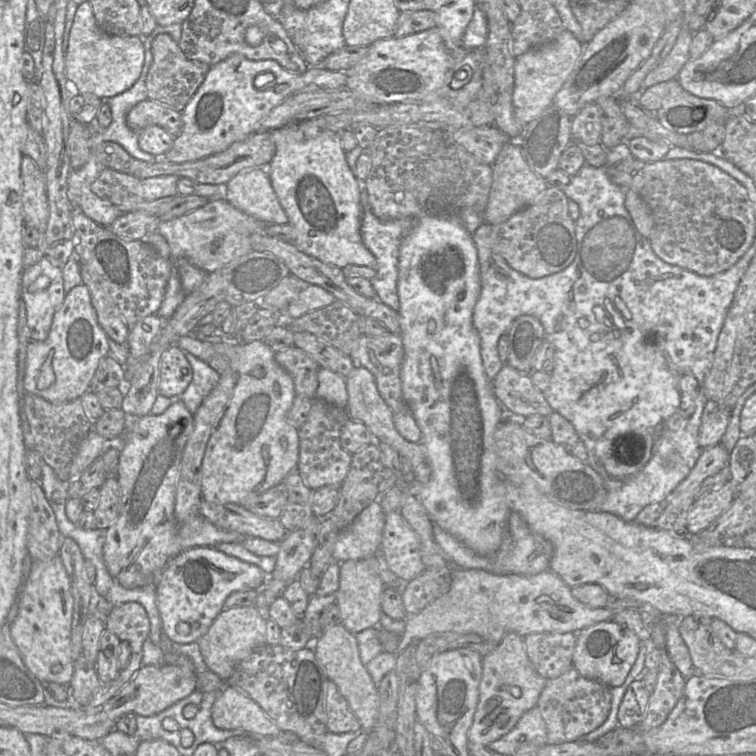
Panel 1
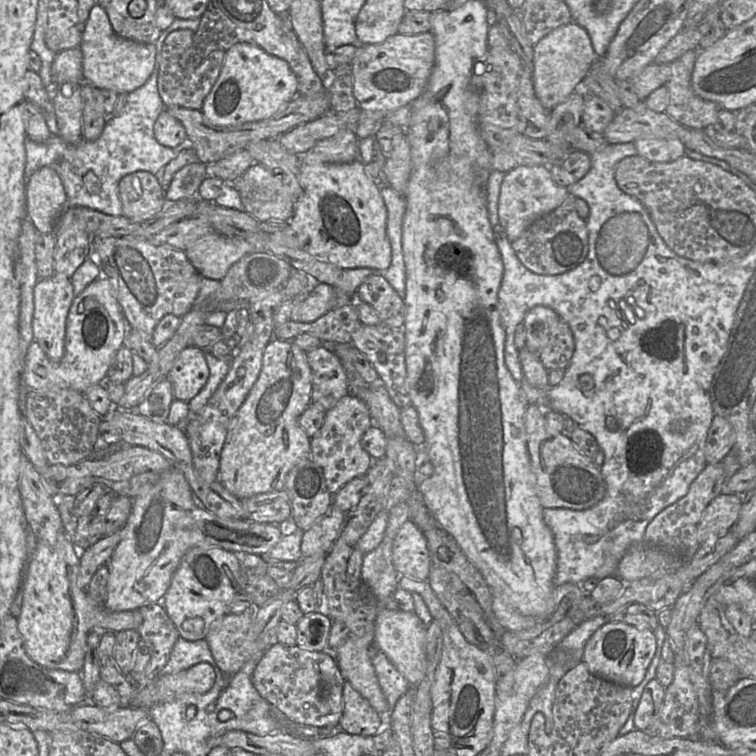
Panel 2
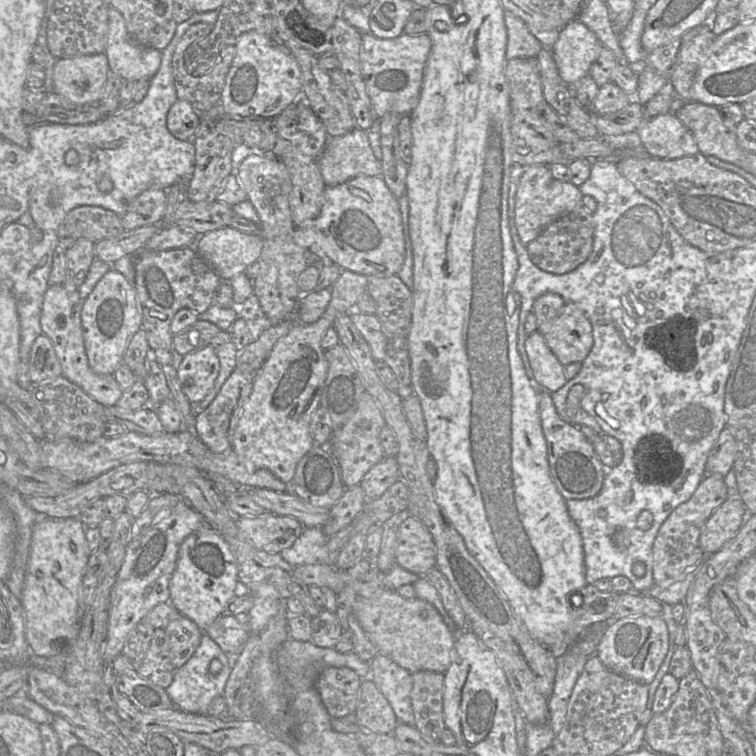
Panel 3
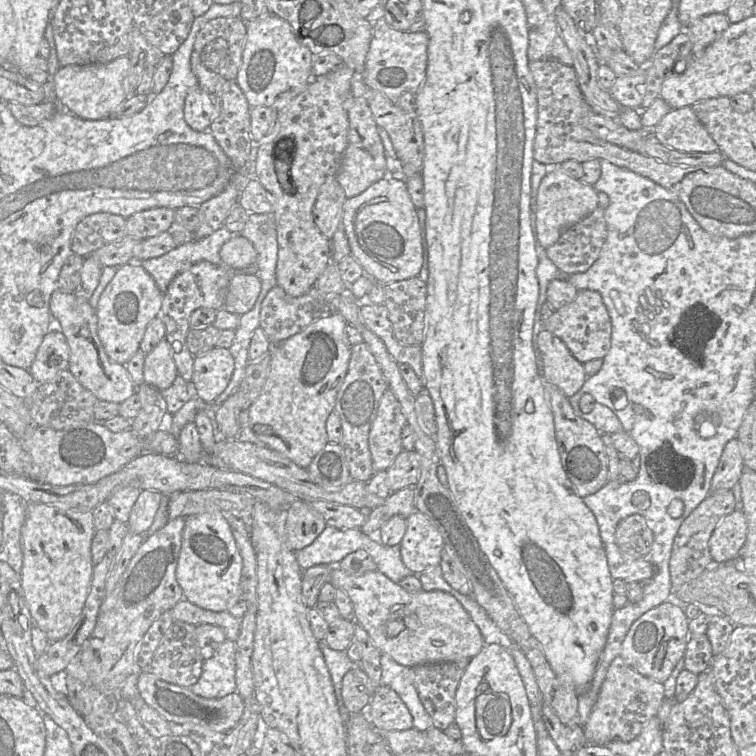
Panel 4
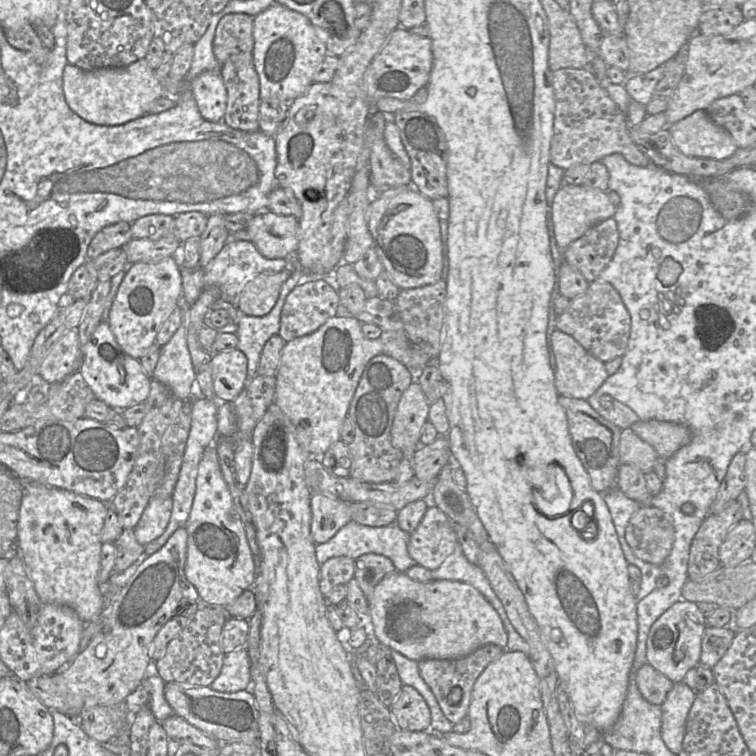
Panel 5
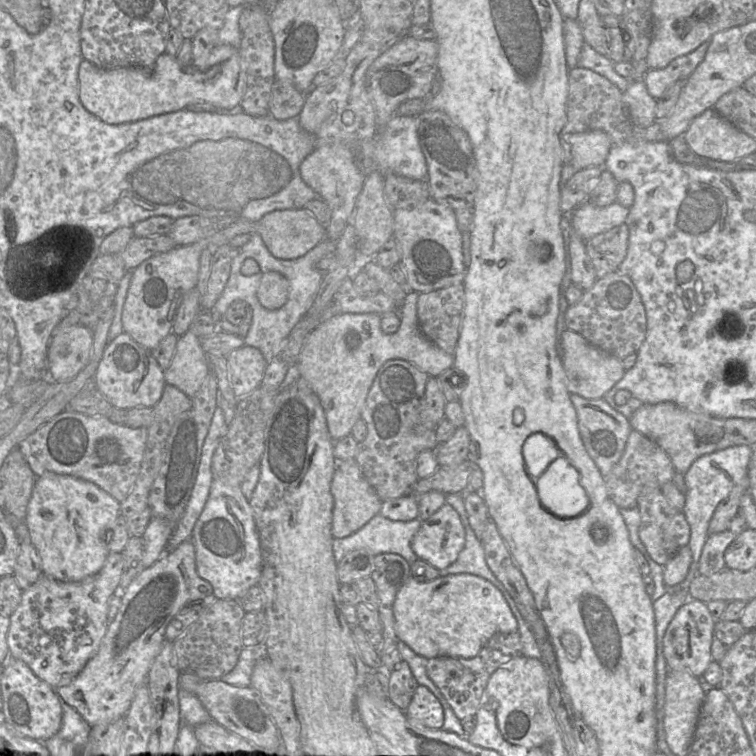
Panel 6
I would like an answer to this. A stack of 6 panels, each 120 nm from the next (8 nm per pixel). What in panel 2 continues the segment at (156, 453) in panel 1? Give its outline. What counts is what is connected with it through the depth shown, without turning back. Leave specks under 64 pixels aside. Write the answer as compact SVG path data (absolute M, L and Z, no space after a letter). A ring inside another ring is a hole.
M176 467L162 473L159 481L148 492L132 499L131 512L125 525L126 537L116 546L108 562L110 573L104 607L114 612L134 611L150 603L160 603L181 557L191 548L216 547L263 555L283 536L279 524L260 523L247 518L222 518L209 512L193 497L188 481Z

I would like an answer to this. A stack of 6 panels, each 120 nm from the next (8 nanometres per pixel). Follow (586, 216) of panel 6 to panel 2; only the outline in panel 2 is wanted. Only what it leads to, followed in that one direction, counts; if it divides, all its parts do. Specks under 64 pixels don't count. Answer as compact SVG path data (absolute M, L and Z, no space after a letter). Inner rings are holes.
M523 165L515 167L504 174L501 184L497 204L499 224L512 242L536 219L561 205L568 194L567 187L555 183L549 166Z

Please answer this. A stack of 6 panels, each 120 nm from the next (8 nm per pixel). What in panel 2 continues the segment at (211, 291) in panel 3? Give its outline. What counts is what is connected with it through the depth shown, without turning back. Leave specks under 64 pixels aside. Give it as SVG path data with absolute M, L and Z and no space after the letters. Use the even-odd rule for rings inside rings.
M92 237L90 259L96 260L102 276L108 278L116 290L122 312L133 328L150 338L158 322L166 315L185 315L195 305L203 278L189 261L185 250L155 245L149 239L135 237Z

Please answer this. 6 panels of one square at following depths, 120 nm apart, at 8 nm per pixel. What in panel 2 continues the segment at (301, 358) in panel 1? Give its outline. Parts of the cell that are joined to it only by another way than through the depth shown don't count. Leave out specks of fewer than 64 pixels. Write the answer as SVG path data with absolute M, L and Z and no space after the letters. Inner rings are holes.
M327 346L310 349L306 354L312 373L311 404L321 406L324 411L328 411L341 398L350 394L346 371L339 357Z

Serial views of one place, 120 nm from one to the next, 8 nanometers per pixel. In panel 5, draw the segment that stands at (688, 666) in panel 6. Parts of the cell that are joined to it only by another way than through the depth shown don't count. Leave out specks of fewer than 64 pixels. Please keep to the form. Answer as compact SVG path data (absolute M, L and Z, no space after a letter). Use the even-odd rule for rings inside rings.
M680 600L673 604L649 630L646 643L647 664L673 683L683 681L687 672L699 665L702 638L707 627L706 618L697 603Z

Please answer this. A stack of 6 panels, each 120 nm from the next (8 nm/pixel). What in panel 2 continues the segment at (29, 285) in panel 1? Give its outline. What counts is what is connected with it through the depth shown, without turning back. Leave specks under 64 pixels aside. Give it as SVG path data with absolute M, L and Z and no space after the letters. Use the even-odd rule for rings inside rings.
M55 273L53 276L46 279L39 279L34 288L34 313L32 320L33 340L36 341L47 357L52 362L59 362L65 353L65 333L66 333L66 320L75 298L73 285L70 279L64 274Z

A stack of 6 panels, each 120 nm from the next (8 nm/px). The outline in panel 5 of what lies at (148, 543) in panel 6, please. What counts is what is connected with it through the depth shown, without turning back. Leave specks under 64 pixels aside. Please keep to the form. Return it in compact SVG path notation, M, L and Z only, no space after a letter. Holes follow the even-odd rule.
M151 497L133 529L136 541L141 546L144 547L164 533L171 517L171 509L170 498Z

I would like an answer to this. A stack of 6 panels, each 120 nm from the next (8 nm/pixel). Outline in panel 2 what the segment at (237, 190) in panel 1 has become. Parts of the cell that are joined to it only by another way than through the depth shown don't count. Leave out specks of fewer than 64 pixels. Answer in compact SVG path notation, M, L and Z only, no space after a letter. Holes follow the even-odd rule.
M253 163L242 174L238 192L244 211L259 222L289 221L293 215L292 200L281 181L262 164Z

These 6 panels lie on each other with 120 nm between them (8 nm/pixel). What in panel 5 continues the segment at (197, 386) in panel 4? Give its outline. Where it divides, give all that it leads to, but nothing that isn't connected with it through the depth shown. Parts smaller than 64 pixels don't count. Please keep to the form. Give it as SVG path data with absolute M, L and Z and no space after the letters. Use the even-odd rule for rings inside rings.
M237 348L215 352L210 367L216 403L232 402L249 380L246 355Z

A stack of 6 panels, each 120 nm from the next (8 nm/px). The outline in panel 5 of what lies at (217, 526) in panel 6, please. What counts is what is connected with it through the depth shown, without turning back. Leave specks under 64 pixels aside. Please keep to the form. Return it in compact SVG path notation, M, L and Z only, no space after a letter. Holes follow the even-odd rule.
M211 445L199 462L195 496L184 526L187 533L185 577L205 604L227 606L255 583L254 556L244 524L233 515L233 508L232 495L222 476L216 450Z

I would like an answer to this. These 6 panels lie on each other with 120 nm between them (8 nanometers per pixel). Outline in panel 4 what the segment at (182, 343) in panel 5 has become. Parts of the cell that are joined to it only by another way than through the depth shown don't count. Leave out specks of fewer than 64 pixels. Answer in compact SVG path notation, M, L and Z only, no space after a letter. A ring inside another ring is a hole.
M165 339L145 357L143 374L145 383L160 391L169 388L179 376L170 346Z

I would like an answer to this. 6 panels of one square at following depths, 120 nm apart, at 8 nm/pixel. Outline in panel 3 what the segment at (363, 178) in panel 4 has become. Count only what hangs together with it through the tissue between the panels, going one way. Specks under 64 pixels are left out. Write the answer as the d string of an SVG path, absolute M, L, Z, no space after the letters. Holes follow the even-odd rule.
M355 128L341 135L329 137L327 143L317 159L317 165L327 186L343 184L358 176L382 176L382 161L373 153L368 138L368 131Z

